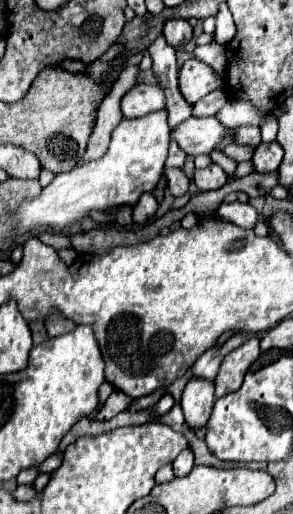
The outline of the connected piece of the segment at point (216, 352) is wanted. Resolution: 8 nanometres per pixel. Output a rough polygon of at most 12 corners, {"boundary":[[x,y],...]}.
{"boundary":[[235,334],[213,346],[191,368],[193,378],[215,380],[221,360],[245,342]]}

